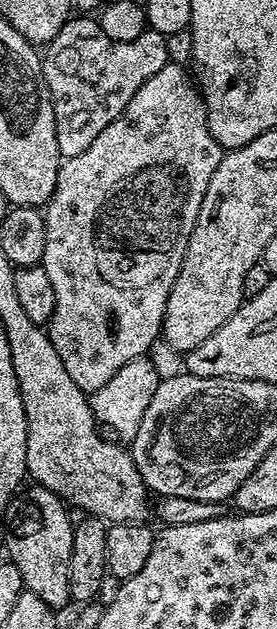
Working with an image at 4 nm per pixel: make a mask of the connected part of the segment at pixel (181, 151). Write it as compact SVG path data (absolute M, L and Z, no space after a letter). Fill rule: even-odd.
M168 63L153 75L129 99L125 111L93 143L89 143L81 155L68 157L60 164L57 175L57 187L50 201L45 206L47 226L45 227L45 251L42 267L45 275L49 275L49 283L53 283L53 295L57 295L57 303L53 307L53 315L45 328L53 347L57 347L57 355L61 355L61 363L65 363L65 371L73 378L73 383L90 395L96 393L125 363L144 356L160 340L163 332L163 316L169 299L169 291L173 291L173 283L181 271L181 263L185 259L185 251L189 243L189 235L197 223L197 215L201 211L201 199L205 199L205 191L209 187L209 179L213 179L213 171L217 171L217 163L221 163L225 152L223 146L214 139L207 126L207 105L203 102L203 94L197 88L196 82L187 78L188 70L181 65Z

